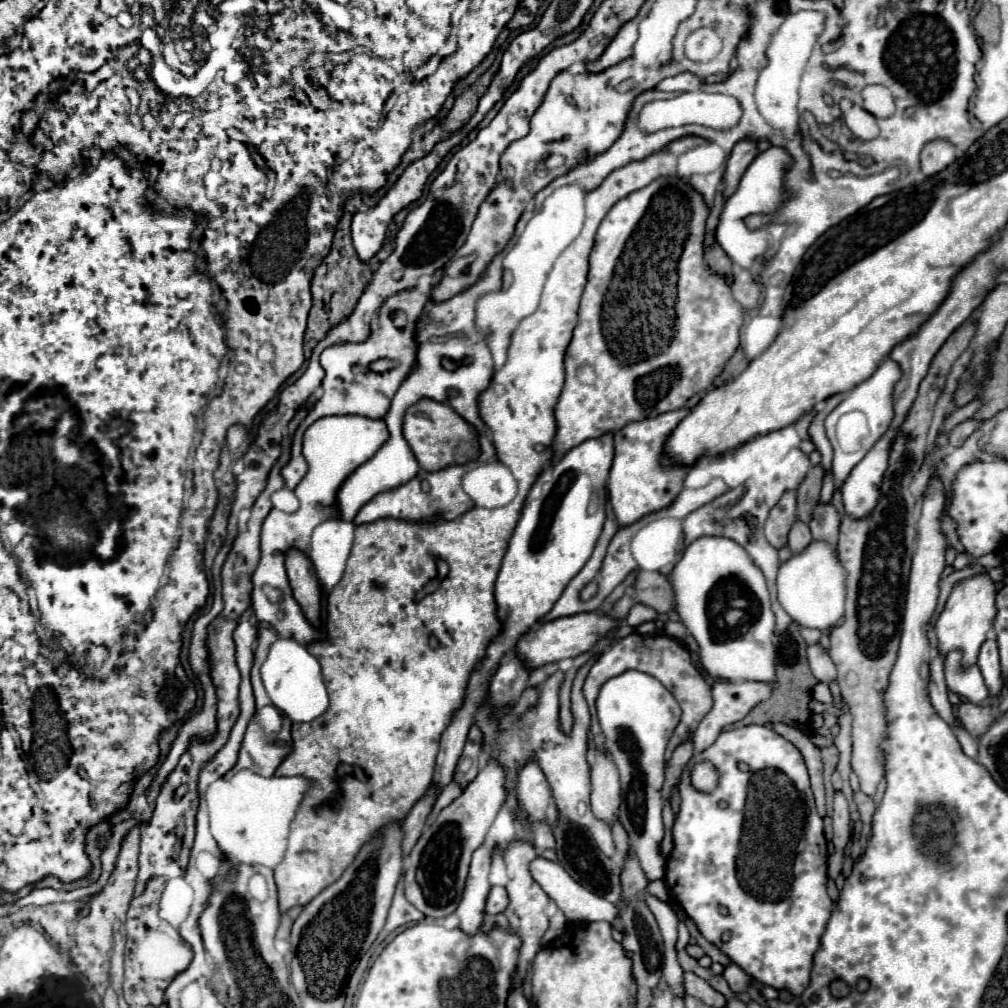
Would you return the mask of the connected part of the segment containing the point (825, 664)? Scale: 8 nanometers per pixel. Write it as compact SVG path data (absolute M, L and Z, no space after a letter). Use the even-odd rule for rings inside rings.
M814 643L814 645L808 645L808 661L810 661L810 669L812 673L824 681L824 683L830 683L832 679L836 679L836 667L828 655L828 651L820 645L820 643Z

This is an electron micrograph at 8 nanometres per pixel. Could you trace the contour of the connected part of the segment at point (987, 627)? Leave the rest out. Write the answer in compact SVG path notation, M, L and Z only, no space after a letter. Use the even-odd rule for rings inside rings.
M978 573L968 579L962 579L954 585L944 611L940 613L936 621L936 633L938 633L938 651L946 655L948 651L960 649L962 663L964 665L974 665L978 659L980 645L992 635L992 625L994 625L994 615L996 615L996 583L986 575Z

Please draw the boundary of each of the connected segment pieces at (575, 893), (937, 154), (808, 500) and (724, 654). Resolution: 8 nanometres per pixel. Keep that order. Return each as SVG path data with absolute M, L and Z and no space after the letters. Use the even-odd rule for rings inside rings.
M536 857L534 861L530 861L530 875L534 877L534 881L544 889L544 893L556 901L556 905L564 911L564 915L574 921L574 923L592 923L592 921L614 921L618 909L616 905L608 903L606 899L590 893L588 889L584 889L580 883L576 883L560 863L556 861L548 861L544 857Z
M936 139L936 141L926 143L922 149L922 155L920 155L924 175L940 173L950 163L954 163L954 159L956 159L956 147L954 147L954 143L946 141L946 139Z
M814 465L810 469L810 473L806 475L806 479L802 481L802 485L798 487L798 517L804 523L810 521L812 507L814 507L816 499L820 497L822 477L824 477L824 467L822 465Z
M700 537L688 545L682 559L676 563L668 581L674 591L674 611L682 625L698 643L698 663L716 681L774 681L778 651L772 645L774 613L766 579L758 565L746 555L746 549L726 537Z

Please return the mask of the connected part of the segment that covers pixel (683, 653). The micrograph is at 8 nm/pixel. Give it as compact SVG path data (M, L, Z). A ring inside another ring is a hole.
M632 633L620 641L616 641L616 645L608 647L606 651L600 653L600 657L596 659L596 663L592 665L588 677L586 677L586 683L584 683L584 697L590 705L590 713L592 713L592 725L590 725L590 733L594 737L594 743L598 749L604 749L604 735L602 735L602 729L598 725L598 719L596 719L596 707L594 707L594 701L596 701L596 695L598 695L598 689L602 687L604 681L608 681L610 677L616 677L628 669L636 669L636 671L644 671L652 677L656 677L674 697L676 701L680 703L682 707L682 719L668 743L668 749L666 749L666 761L670 759L672 751L686 739L688 731L690 729L696 729L698 723L702 721L702 717L710 711L712 707L712 689L710 685L702 679L700 671L692 665L692 657L688 653L688 649L672 639L672 637L664 637L664 635L640 635L640 633Z

